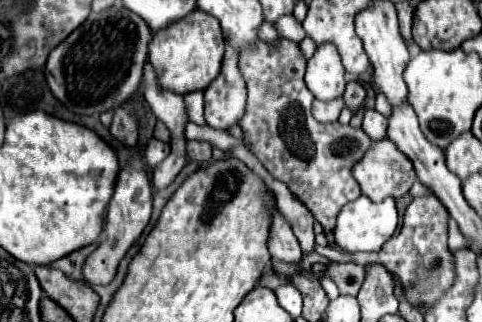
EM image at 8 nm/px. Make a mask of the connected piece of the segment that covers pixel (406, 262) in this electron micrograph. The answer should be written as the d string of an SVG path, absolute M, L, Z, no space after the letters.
M416 197L406 213L404 223L398 235L394 235L384 247L376 253L356 253L350 261L366 265L384 265L390 273L400 277L404 285L404 293L434 293L446 291L452 285L454 271L452 271L452 253L446 245L448 239L448 211L446 207L434 197Z

